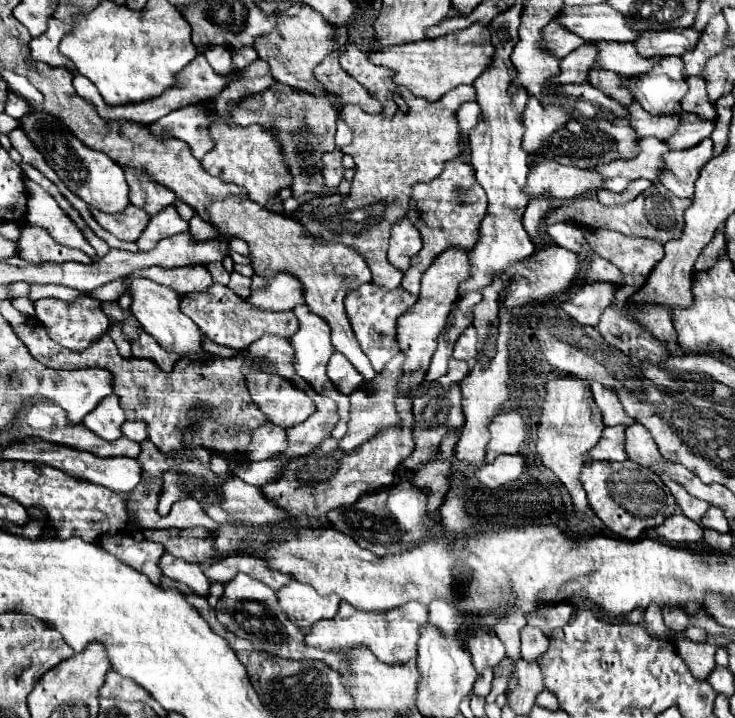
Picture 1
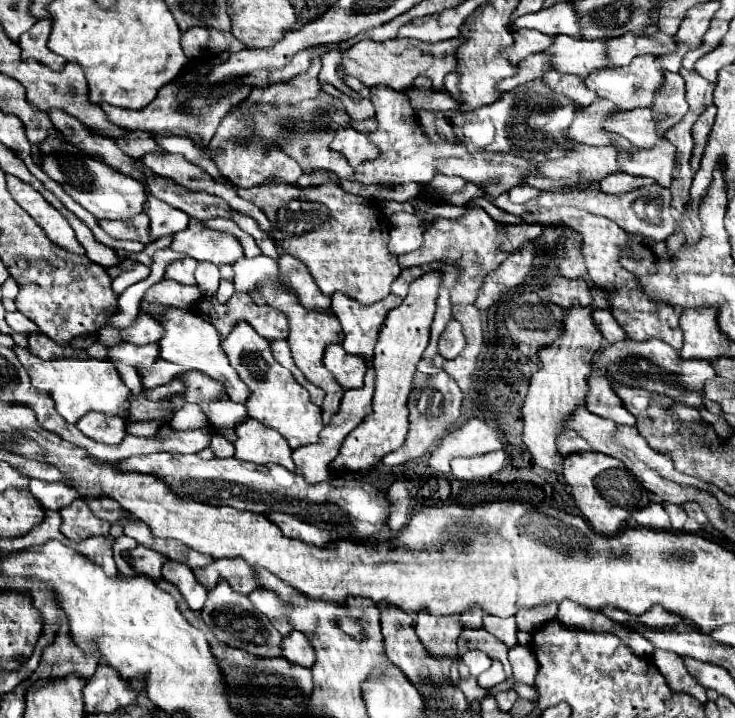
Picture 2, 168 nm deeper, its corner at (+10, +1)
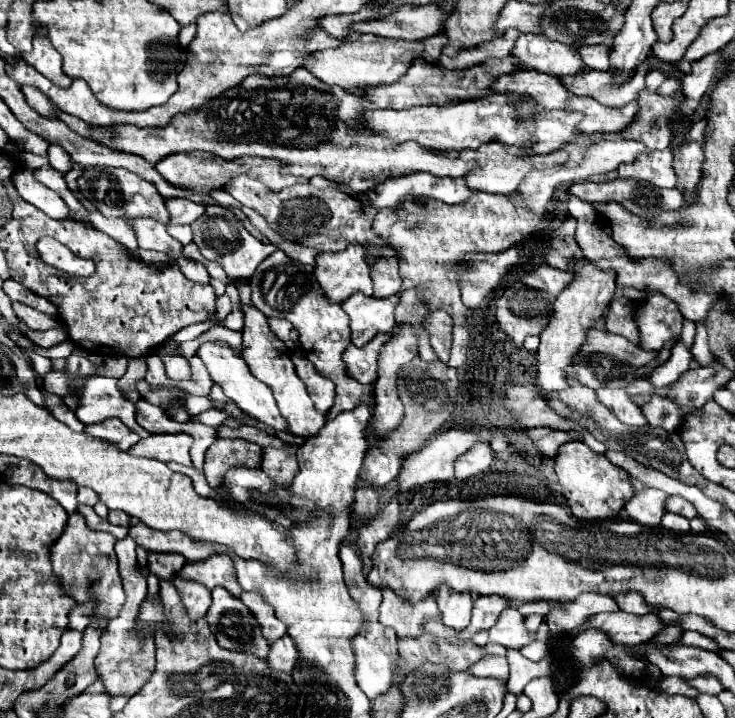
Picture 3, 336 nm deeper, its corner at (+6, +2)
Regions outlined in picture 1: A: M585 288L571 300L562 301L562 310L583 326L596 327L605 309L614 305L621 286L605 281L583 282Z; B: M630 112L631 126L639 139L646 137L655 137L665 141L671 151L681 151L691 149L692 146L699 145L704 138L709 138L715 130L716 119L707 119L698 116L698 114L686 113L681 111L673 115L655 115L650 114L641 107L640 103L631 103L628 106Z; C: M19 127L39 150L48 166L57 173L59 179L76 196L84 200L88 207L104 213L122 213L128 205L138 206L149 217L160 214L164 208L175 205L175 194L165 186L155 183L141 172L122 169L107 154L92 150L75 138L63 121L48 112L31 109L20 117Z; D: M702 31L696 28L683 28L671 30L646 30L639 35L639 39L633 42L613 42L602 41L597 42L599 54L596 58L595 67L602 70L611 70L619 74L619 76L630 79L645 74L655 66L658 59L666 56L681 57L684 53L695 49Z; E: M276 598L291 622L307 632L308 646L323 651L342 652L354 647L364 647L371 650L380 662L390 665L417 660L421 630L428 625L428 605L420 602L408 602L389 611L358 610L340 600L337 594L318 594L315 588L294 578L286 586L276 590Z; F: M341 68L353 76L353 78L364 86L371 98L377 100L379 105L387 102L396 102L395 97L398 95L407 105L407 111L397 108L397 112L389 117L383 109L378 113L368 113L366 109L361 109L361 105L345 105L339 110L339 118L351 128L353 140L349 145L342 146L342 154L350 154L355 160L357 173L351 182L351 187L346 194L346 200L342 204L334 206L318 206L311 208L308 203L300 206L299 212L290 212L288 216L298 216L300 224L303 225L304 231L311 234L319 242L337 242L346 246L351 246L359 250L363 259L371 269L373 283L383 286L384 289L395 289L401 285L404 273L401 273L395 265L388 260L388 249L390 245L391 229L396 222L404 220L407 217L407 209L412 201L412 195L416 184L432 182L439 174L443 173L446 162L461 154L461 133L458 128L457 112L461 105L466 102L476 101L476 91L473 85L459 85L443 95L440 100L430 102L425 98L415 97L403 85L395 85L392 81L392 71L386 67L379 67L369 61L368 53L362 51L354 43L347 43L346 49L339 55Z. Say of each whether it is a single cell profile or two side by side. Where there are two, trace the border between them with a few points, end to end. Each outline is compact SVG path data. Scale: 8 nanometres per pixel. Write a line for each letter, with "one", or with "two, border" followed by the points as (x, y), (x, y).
A: one
B: two, border (686, 114), (682, 116), (682, 120), (675, 131), (663, 140)
C: two, border (124, 169), (125, 181), (129, 186), (128, 196), (130, 204)
D: two, border (634, 42), (635, 48), (644, 57), (658, 58)
E: two, border (342, 601), (332, 617), (317, 621), (306, 631)
F: one

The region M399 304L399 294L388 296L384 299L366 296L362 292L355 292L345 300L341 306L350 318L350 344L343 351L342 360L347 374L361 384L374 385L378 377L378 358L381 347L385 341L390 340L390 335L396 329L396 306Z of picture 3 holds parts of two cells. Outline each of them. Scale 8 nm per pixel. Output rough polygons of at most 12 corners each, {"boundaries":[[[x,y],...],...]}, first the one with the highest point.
{"boundaries":[[[355,292],[341,306],[358,348],[396,329],[399,294]],[[381,333],[365,347],[350,344],[342,360],[347,374],[374,385],[378,358],[390,333]]]}

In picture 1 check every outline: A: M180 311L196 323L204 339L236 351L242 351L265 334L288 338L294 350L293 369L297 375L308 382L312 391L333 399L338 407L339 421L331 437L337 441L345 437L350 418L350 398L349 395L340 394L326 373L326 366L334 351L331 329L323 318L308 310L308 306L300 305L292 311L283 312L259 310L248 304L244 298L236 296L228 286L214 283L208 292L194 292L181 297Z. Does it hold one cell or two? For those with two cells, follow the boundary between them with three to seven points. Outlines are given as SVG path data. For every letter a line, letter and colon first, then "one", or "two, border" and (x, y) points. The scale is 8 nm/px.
A: two, border (292, 310), (298, 327), (294, 334), (288, 338)

